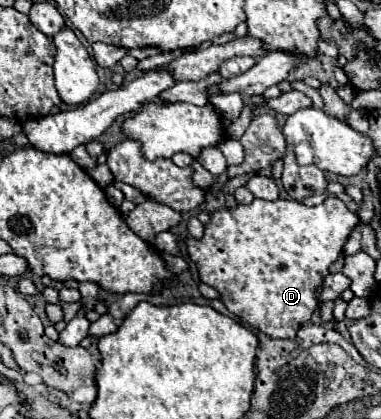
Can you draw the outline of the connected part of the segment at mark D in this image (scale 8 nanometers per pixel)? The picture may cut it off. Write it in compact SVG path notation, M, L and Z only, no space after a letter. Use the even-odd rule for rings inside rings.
M329 195L321 205L315 207L305 207L303 203L293 199L255 199L251 205L237 205L235 209L215 211L211 215L211 223L205 227L203 239L189 239L187 251L191 255L191 261L197 265L201 281L221 293L225 307L233 315L259 329L267 337L293 339L299 325L311 319L313 311L319 307L319 301L337 299L345 289L349 289L351 281L343 273L329 275L327 269L341 255L343 245L357 223L359 217L351 213L335 195Z

